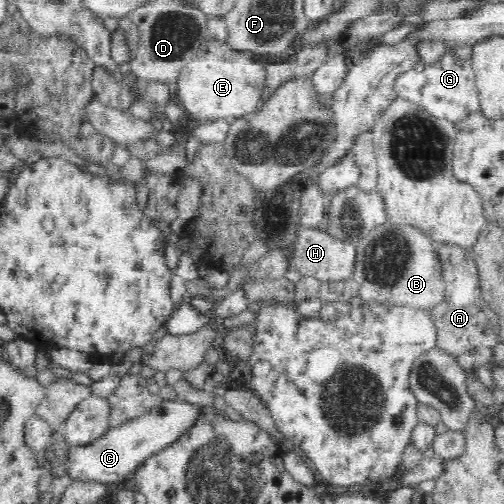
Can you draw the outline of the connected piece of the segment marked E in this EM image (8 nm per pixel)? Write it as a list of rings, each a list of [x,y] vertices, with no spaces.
[[[206,42],[196,52],[194,60],[182,68],[176,83],[178,106],[192,123],[216,118],[232,122],[259,110],[265,87],[265,69],[264,64],[254,60],[248,51],[237,52],[226,43]]]

